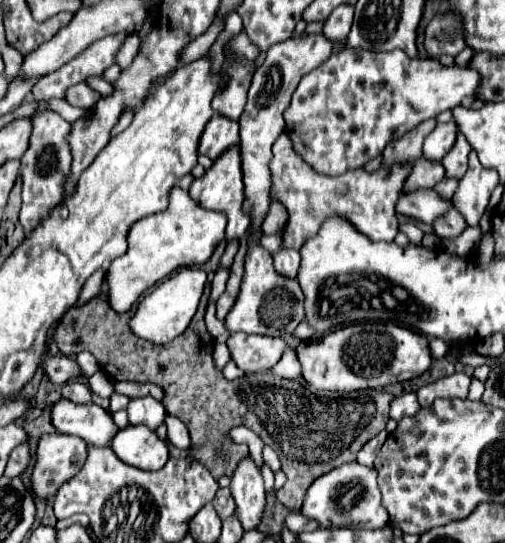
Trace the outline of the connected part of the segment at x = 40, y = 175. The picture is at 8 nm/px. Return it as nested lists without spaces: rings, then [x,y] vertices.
[[[35,113],[33,115],[33,133],[31,143],[25,155],[21,157],[21,179],[23,179],[23,207],[19,221],[25,229],[25,233],[33,231],[33,227],[39,225],[39,219],[43,219],[61,199],[63,195],[63,175],[69,169],[71,153],[69,145],[65,141],[67,133],[71,129],[71,123],[67,123],[57,113]]]

